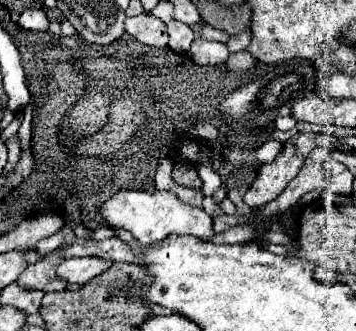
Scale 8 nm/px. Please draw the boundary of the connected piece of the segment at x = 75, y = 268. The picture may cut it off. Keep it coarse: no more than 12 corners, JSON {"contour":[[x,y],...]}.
{"contour":[[70,258],[56,268],[68,284],[84,284],[108,270],[112,260]]}

